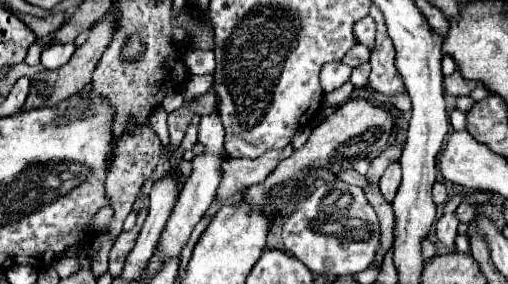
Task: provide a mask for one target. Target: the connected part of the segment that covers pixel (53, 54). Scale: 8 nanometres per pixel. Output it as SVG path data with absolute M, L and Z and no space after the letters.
M58 43L58 45L48 45L48 47L44 47L44 51L42 51L40 63L42 63L42 67L48 69L48 71L60 69L62 65L66 65L66 63L70 61L74 49L76 49L74 43L68 43L68 45L60 45L60 43Z

